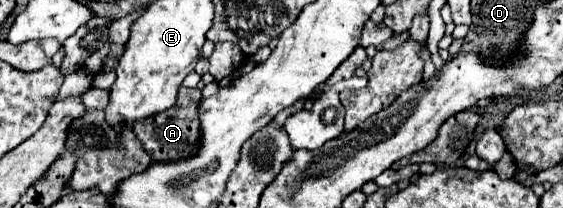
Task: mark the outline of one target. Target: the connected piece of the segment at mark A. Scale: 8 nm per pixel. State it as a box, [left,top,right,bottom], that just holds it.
[133,85,201,161]

